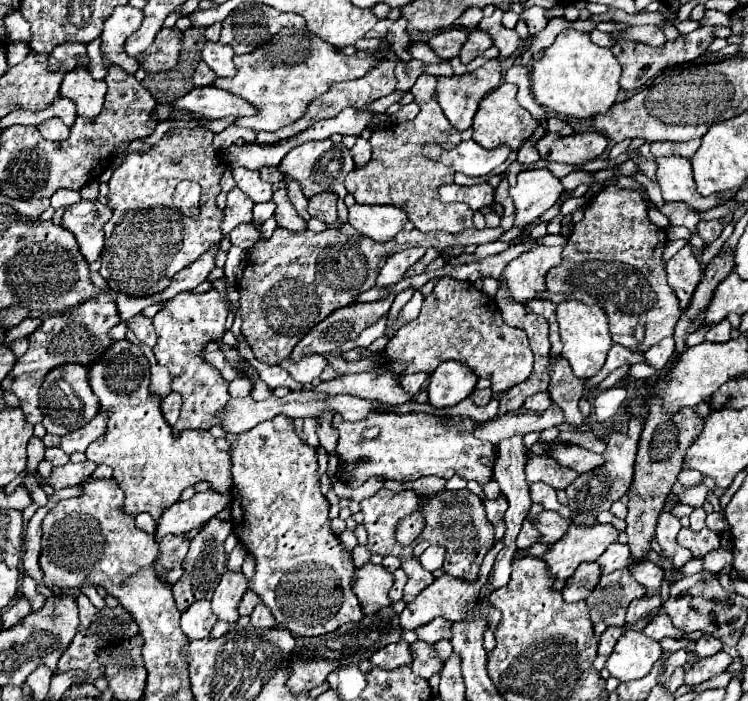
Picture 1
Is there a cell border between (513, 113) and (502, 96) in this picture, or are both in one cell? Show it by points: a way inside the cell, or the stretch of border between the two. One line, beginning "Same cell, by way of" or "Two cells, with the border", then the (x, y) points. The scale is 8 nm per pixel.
Same cell, by way of (508, 105)

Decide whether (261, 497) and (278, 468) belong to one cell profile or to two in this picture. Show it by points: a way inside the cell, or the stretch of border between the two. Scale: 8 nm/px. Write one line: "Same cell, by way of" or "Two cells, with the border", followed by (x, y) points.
Same cell, by way of (270, 484)

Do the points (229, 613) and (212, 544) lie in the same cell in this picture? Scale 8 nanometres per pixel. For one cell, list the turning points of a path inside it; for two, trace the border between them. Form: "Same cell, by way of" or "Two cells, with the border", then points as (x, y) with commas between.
Two cells, with the border (210, 600), (210, 597), (212, 597), (213, 595), (214, 589), (218, 586), (218, 581), (221, 581), (223, 574), (225, 574), (225, 572), (228, 569)

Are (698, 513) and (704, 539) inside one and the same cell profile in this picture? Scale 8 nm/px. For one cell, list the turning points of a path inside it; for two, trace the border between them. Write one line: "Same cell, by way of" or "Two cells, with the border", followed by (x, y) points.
Two cells, with the border (689, 528), (691, 528), (691, 530), (694, 530), (695, 532), (698, 532), (699, 530), (702, 530), (706, 527)

